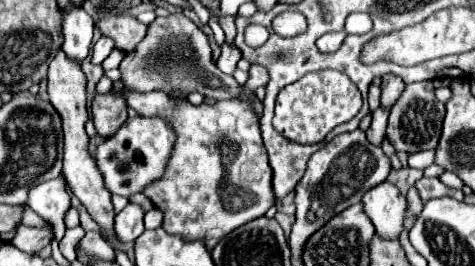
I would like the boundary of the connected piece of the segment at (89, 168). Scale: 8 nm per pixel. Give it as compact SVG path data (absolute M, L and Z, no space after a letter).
M62 51L52 59L48 67L48 97L50 103L56 107L60 119L62 119L62 133L64 133L64 177L68 181L68 187L72 193L80 199L80 203L88 209L94 221L100 223L102 229L112 231L112 221L114 221L114 209L110 201L110 191L104 187L104 179L100 171L96 171L96 161L90 153L90 137L86 135L86 121L88 121L88 111L86 111L86 77L80 69L78 63L68 59Z

